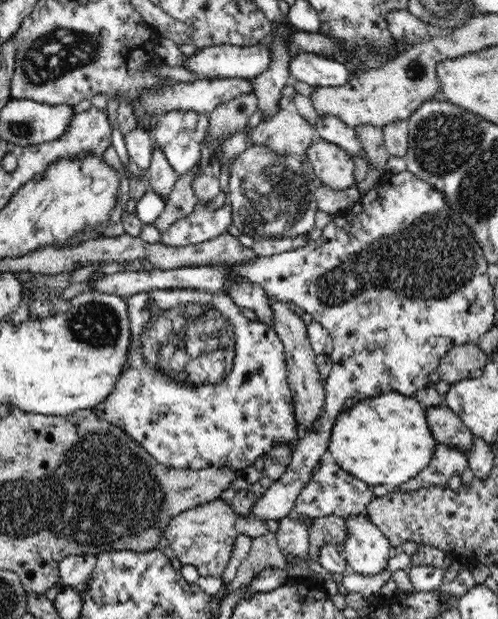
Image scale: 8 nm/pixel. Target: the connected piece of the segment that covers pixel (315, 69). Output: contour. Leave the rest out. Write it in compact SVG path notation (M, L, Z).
M298 53L291 55L288 64L291 78L304 81L312 87L338 87L352 80L346 65L321 55Z

